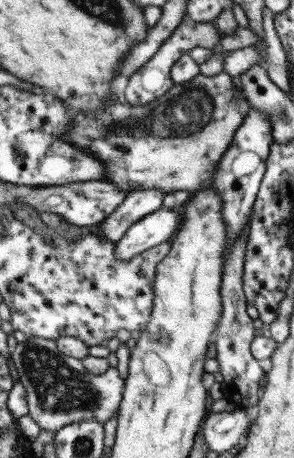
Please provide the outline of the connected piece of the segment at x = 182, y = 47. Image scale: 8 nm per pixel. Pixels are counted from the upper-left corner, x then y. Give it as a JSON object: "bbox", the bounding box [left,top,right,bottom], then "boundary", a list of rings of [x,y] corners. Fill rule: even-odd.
{"bbox":[123,16,221,106],"boundary":[[[185,16],[174,28],[174,31],[159,45],[159,49],[148,62],[145,62],[134,74],[130,75],[129,82],[123,90],[124,102],[131,106],[143,106],[152,100],[164,95],[173,84],[169,79],[172,65],[180,58],[187,56],[192,48],[214,49],[220,41],[221,35],[215,27],[215,21],[193,21]]]}

